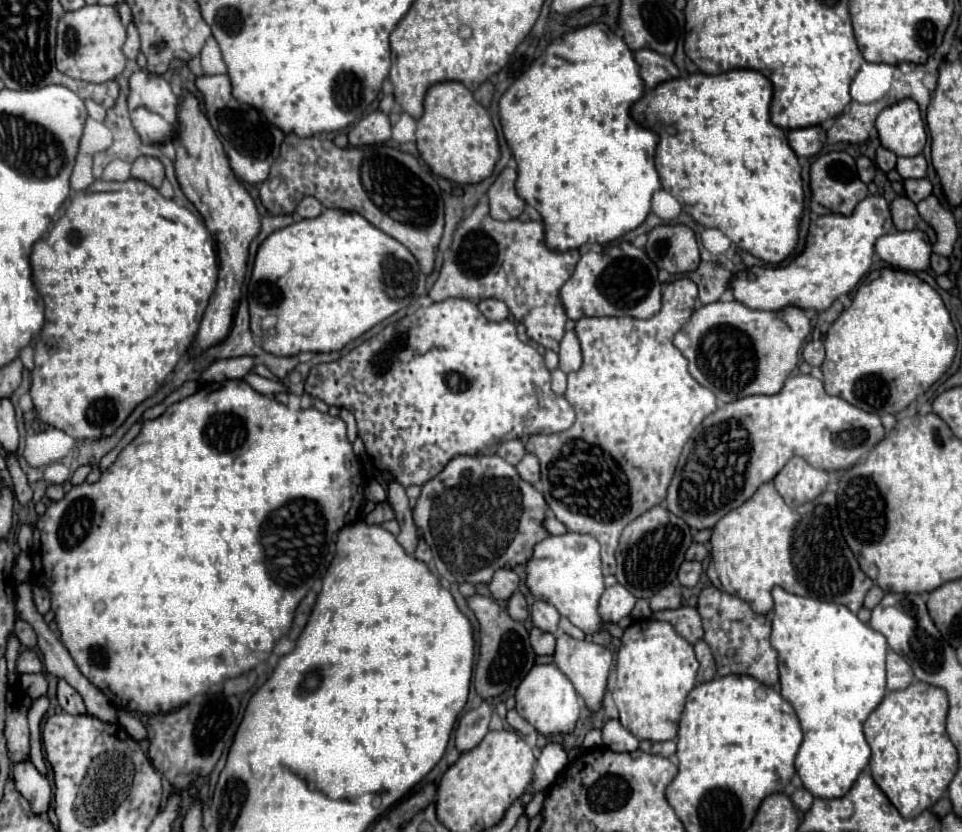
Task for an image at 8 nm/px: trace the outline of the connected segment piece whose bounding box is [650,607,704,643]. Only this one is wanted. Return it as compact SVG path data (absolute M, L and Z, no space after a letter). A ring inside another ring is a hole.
M678 607L678 609L670 609L670 611L658 611L658 613L652 613L650 619L660 619L660 621L672 623L676 633L682 635L688 643L696 643L704 635L700 615L692 607Z

